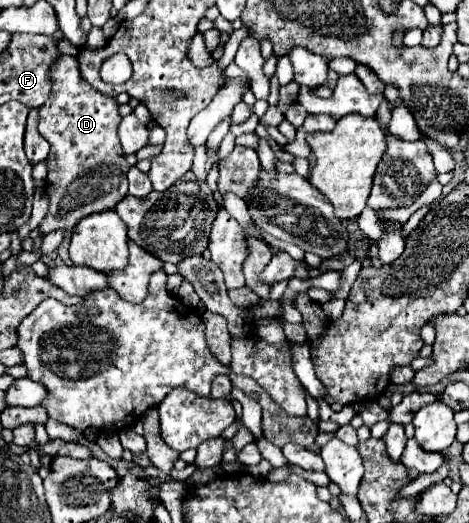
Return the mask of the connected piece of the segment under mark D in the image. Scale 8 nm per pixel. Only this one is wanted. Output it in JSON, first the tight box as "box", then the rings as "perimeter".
{"box":[40,55,130,235],"perimeter":[[[60,55],[52,67],[52,95],[48,103],[40,107],[40,135],[50,143],[48,153],[48,177],[46,193],[50,209],[40,223],[42,235],[56,229],[72,229],[80,219],[92,213],[114,209],[116,203],[128,193],[126,173],[130,165],[124,159],[124,151],[116,137],[120,123],[118,103],[114,97],[100,95],[94,87],[88,87],[80,75],[76,57]]]}

